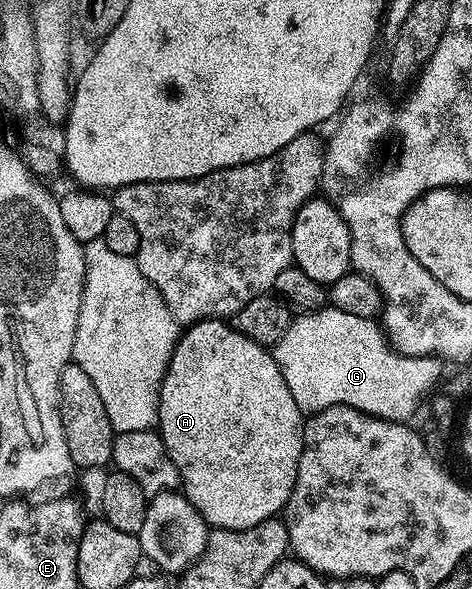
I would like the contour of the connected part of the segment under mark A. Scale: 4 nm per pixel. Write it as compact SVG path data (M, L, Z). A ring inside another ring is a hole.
M202 319L199 323L190 324L180 334L178 341L175 342L175 348L159 390L157 430L165 441L165 449L173 465L177 465L182 494L187 496L187 499L197 509L197 513L201 513L201 517L212 528L224 527L238 531L249 529L253 525L261 525L261 521L276 518L286 508L287 502L291 500L293 485L297 481L297 465L301 461L303 452L304 426L304 412L297 409L297 401L293 401L293 393L289 393L289 385L285 385L285 377L281 377L281 369L277 365L274 354L268 348L245 337L230 322L221 319Z

